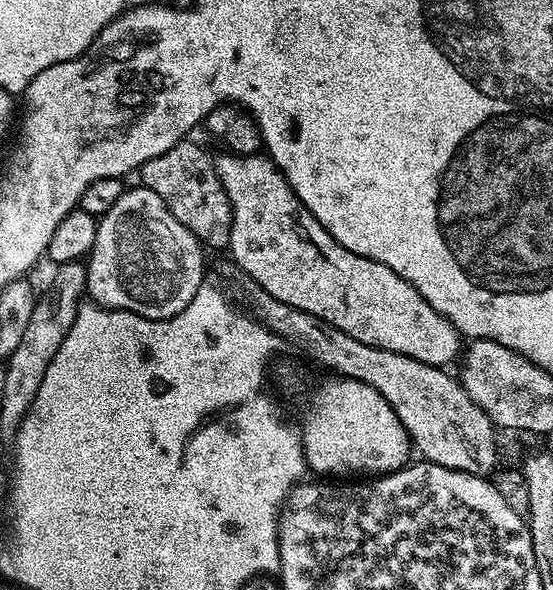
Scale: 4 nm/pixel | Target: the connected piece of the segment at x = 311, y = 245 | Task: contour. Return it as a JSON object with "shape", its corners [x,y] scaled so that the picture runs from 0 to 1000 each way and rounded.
{"shape":[[[409,256],[405,263],[400,266],[394,263],[387,269],[385,280],[396,295],[396,308],[403,308],[403,322],[410,322],[410,336],[418,342],[421,358],[418,403],[410,427],[412,432],[421,432],[423,444],[445,461],[441,466],[448,473],[458,475],[476,492],[483,492],[483,498],[490,498],[490,505],[497,505],[505,512],[519,512],[519,519],[533,519],[533,525],[555,525],[555,532],[562,532],[570,539],[584,539],[584,546],[599,546],[599,553],[620,559],[620,566],[635,566],[635,573],[644,573],[649,580],[664,580],[664,586],[678,586],[685,593],[714,593],[714,600],[736,600],[736,607],[750,607],[750,614],[772,614],[788,624],[805,624],[819,608],[821,615],[835,602],[837,571],[826,554],[808,539],[801,539],[801,532],[787,527],[779,512],[772,512],[772,505],[765,505],[765,498],[758,498],[758,492],[750,492],[750,485],[743,485],[743,478],[722,471],[722,464],[714,464],[714,458],[707,458],[671,437],[656,437],[649,431],[627,424],[627,417],[613,417],[613,410],[606,410],[606,403],[599,403],[599,397],[591,397],[591,390],[584,390],[584,383],[577,383],[570,363],[562,363],[562,356],[555,356],[555,349],[548,349],[548,342],[541,342],[533,322],[526,322],[519,302],[512,302],[512,295],[495,281],[485,263],[432,264],[427,258],[418,256]]]}

